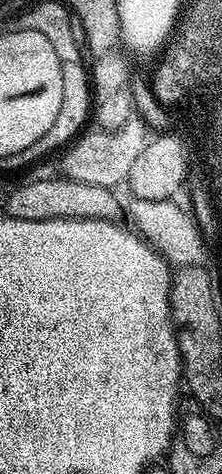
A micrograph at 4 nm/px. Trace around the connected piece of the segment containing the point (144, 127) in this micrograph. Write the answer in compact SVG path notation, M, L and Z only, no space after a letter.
M139 116L127 119L124 126L117 130L105 130L95 128L92 134L80 133L62 151L63 170L62 177L72 178L74 182L81 184L93 184L94 186L105 186L108 188L119 188L124 185L129 176L129 168L137 161L141 148L149 141L149 127Z

